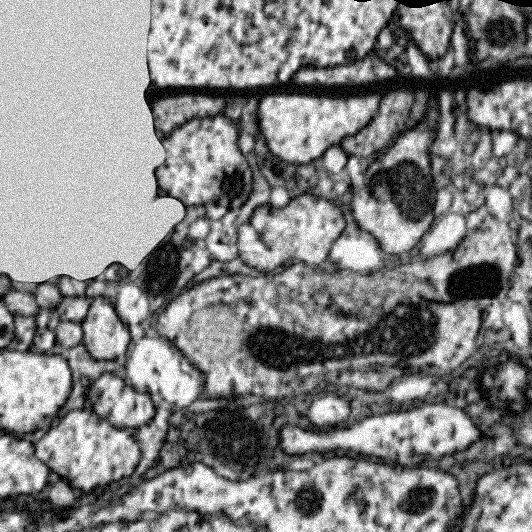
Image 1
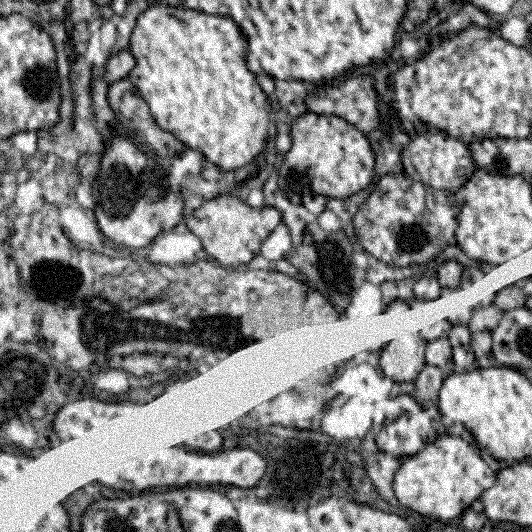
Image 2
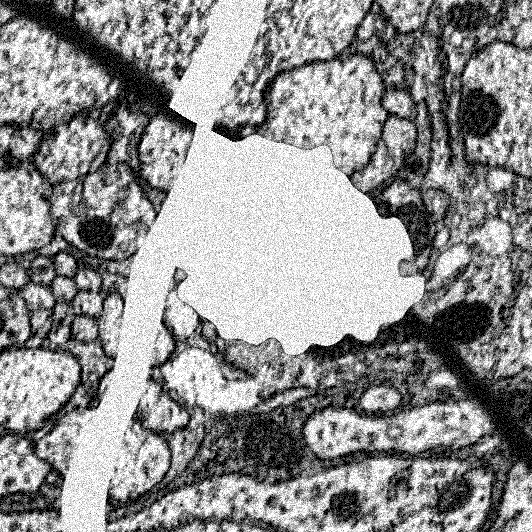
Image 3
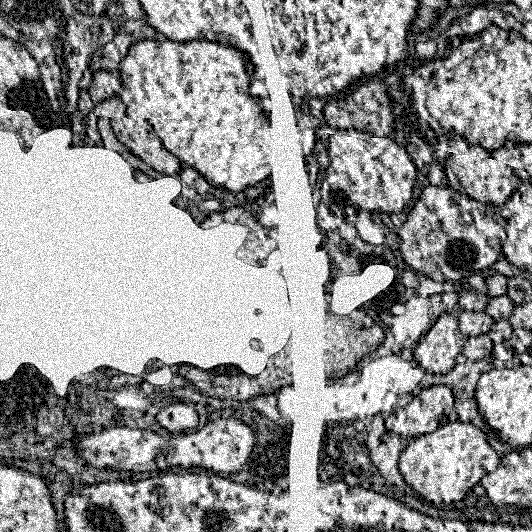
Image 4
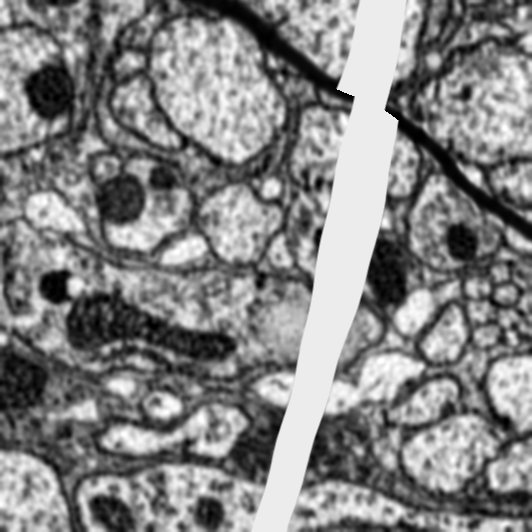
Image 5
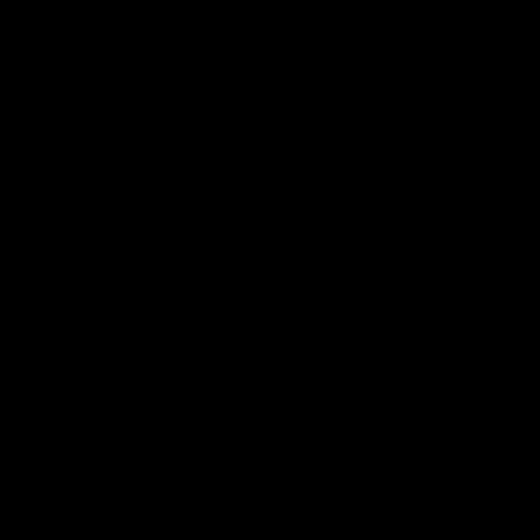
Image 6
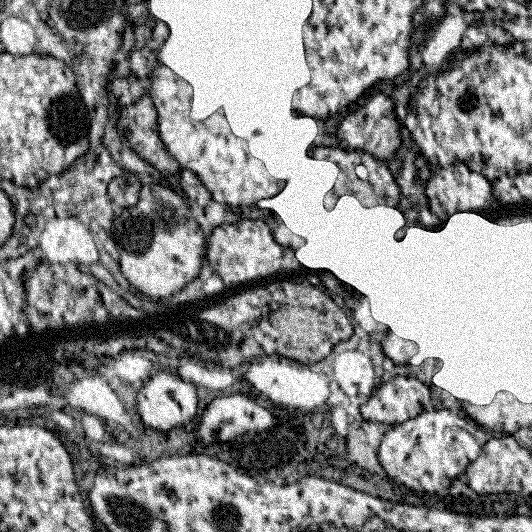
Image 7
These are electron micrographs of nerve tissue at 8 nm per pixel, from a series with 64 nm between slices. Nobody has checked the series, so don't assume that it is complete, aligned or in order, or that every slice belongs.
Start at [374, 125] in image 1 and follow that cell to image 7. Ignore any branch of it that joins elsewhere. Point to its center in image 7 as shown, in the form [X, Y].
[137, 124]

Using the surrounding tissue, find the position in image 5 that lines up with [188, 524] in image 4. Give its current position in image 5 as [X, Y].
[180, 513]

